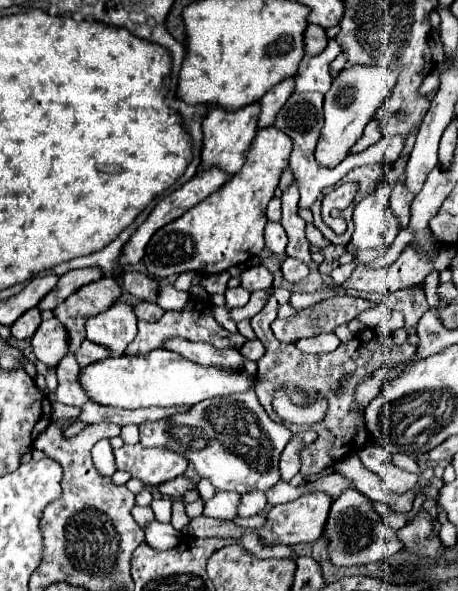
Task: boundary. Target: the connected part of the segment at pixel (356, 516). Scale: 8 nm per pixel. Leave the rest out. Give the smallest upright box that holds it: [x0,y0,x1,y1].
[324,487,402,567]

